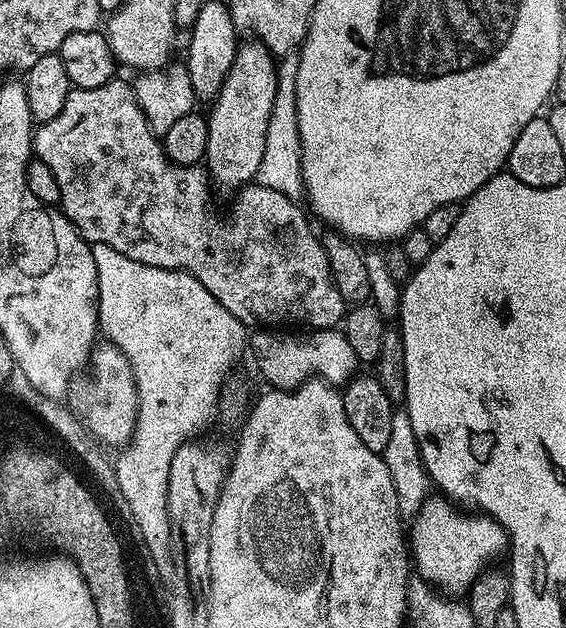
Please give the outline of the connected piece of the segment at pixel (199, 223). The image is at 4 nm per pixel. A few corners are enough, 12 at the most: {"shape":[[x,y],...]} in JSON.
{"shape":[[129,81],[32,134],[94,246],[187,270],[236,320],[337,327],[321,237],[247,184],[210,207]]}

